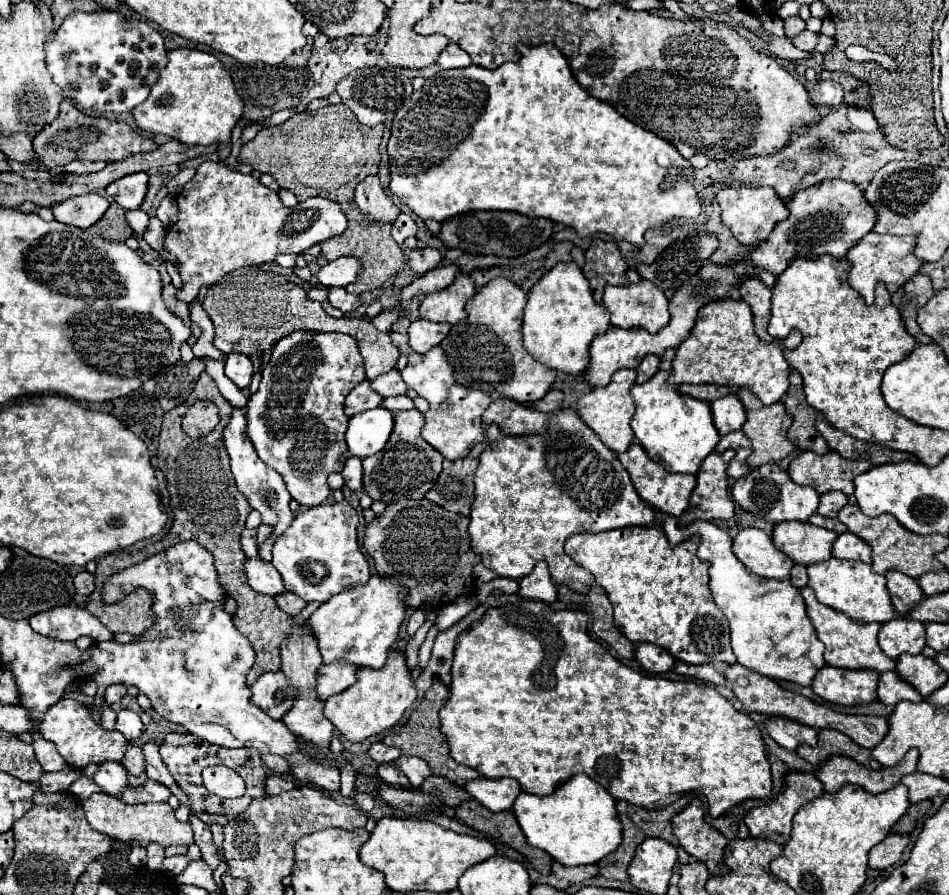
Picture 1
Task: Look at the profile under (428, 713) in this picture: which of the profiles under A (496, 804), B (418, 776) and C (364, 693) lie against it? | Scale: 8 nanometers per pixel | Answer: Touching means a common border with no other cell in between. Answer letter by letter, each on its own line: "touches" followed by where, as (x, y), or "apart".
A: touches (472, 780)
B: touches (420, 758)
C: touches (391, 728)

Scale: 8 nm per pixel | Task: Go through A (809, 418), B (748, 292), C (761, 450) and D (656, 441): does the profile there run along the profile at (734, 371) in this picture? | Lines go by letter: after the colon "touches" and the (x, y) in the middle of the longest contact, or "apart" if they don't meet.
A: touches (788, 386)
B: touches (753, 323)
C: touches (757, 396)
D: touches (671, 382)

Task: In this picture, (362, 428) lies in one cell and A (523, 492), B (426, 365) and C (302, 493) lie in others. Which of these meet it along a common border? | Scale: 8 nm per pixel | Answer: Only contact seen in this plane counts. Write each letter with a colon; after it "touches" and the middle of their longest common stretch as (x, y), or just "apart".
A: apart
B: apart
C: touches (345, 439)

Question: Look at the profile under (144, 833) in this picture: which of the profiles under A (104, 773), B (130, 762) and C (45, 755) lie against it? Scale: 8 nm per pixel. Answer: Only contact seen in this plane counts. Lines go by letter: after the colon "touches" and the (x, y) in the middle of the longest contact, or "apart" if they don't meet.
A: touches (110, 795)
B: apart
C: apart

